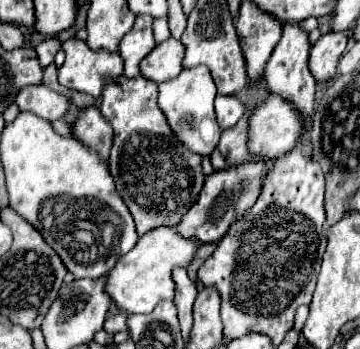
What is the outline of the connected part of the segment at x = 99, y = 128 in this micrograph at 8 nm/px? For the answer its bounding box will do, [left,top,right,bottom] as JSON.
[73,107,113,161]

